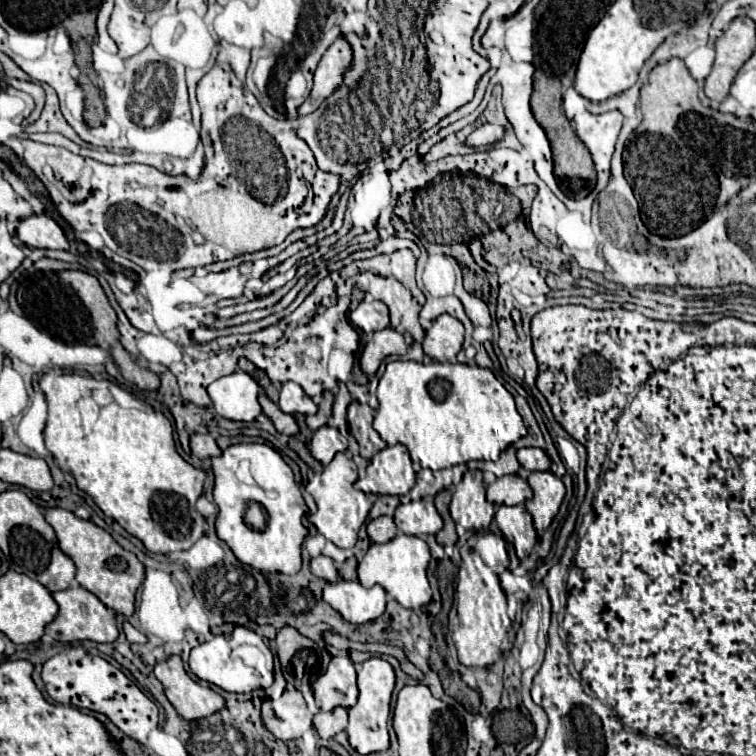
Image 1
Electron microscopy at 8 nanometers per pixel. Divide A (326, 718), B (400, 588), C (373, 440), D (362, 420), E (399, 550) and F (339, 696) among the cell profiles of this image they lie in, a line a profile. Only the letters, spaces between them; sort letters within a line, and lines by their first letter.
A
B E
C D
F

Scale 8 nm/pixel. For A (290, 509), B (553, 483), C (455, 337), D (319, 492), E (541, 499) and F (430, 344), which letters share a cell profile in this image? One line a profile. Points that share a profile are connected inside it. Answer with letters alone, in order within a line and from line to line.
A
B E
C F
D

